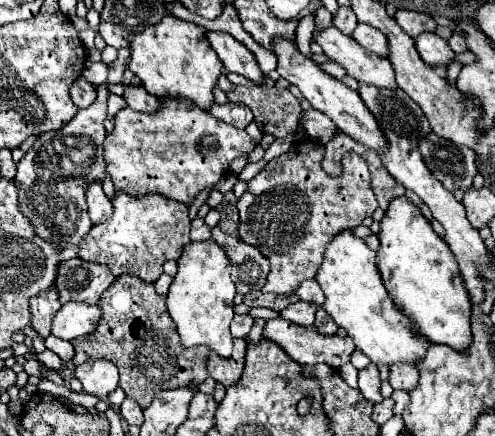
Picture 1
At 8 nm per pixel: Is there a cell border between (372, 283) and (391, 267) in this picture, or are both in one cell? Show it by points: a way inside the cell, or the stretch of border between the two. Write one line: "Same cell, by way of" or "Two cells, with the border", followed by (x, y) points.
Two cells, with the border (377, 252), (379, 271), (391, 299), (394, 299), (395, 303), (407, 314), (407, 317), (411, 320), (411, 325), (429, 340)

